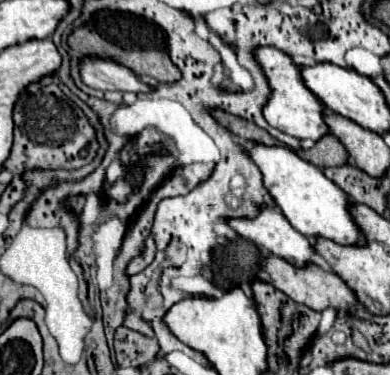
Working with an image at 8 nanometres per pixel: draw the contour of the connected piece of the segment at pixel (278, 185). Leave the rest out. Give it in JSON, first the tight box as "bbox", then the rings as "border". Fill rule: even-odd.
{"bbox":[245,142,363,244],"border":[[[253,142],[251,148],[247,148],[245,152],[261,170],[265,190],[297,232],[301,232],[307,238],[323,236],[337,244],[363,244],[363,236],[359,234],[359,228],[355,226],[345,208],[347,202],[351,202],[349,196],[325,178],[323,168],[307,160],[301,160],[287,146],[265,146]]]}

